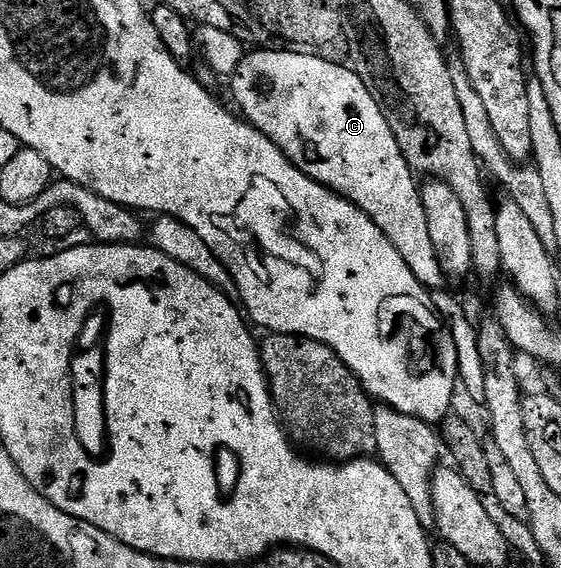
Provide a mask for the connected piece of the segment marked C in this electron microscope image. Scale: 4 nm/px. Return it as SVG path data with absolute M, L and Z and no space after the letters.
M269 49L250 50L231 77L233 99L241 106L240 114L253 128L265 134L307 177L349 199L367 213L367 217L383 229L391 245L399 249L399 257L407 261L407 269L415 273L426 289L444 288L447 276L439 265L439 257L435 257L431 233L427 233L427 217L423 213L421 187L416 183L415 172L407 165L399 141L395 141L395 133L391 133L391 125L387 125L375 97L371 97L357 72L348 66L340 67L329 59L320 59L317 53L302 53L297 49L265 50Z

